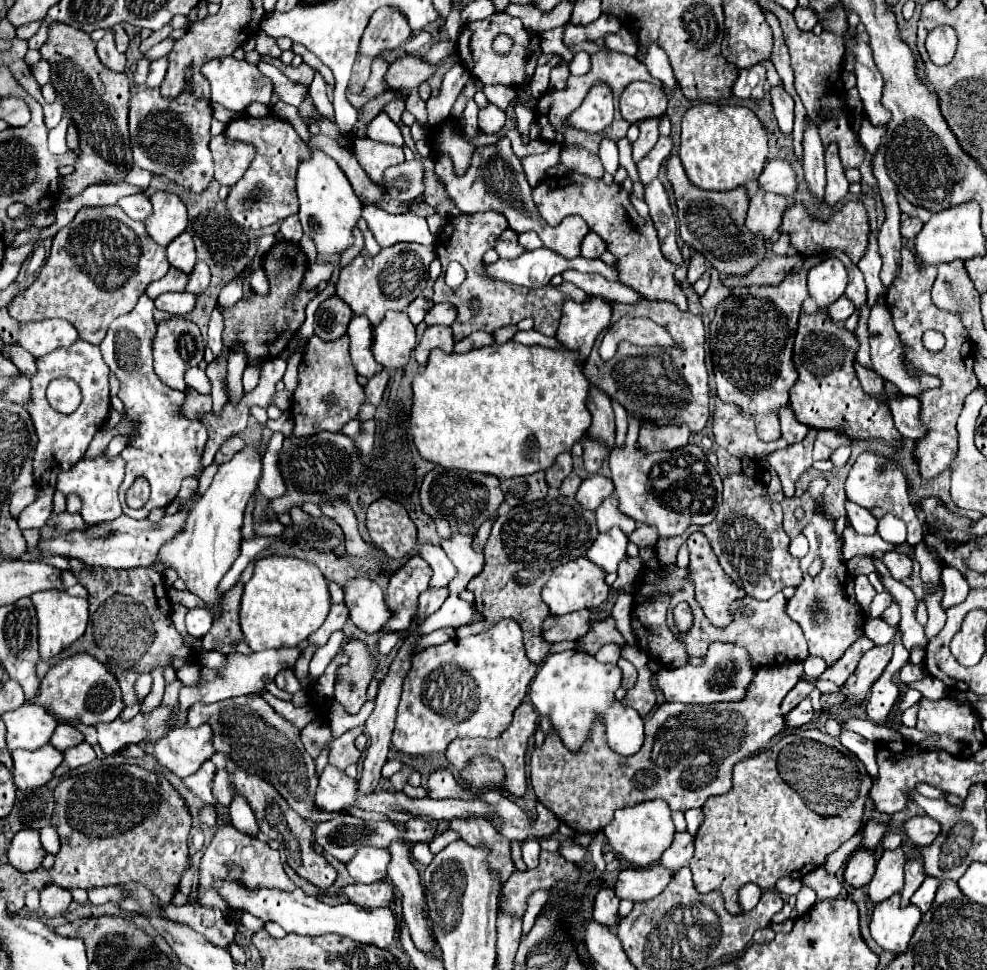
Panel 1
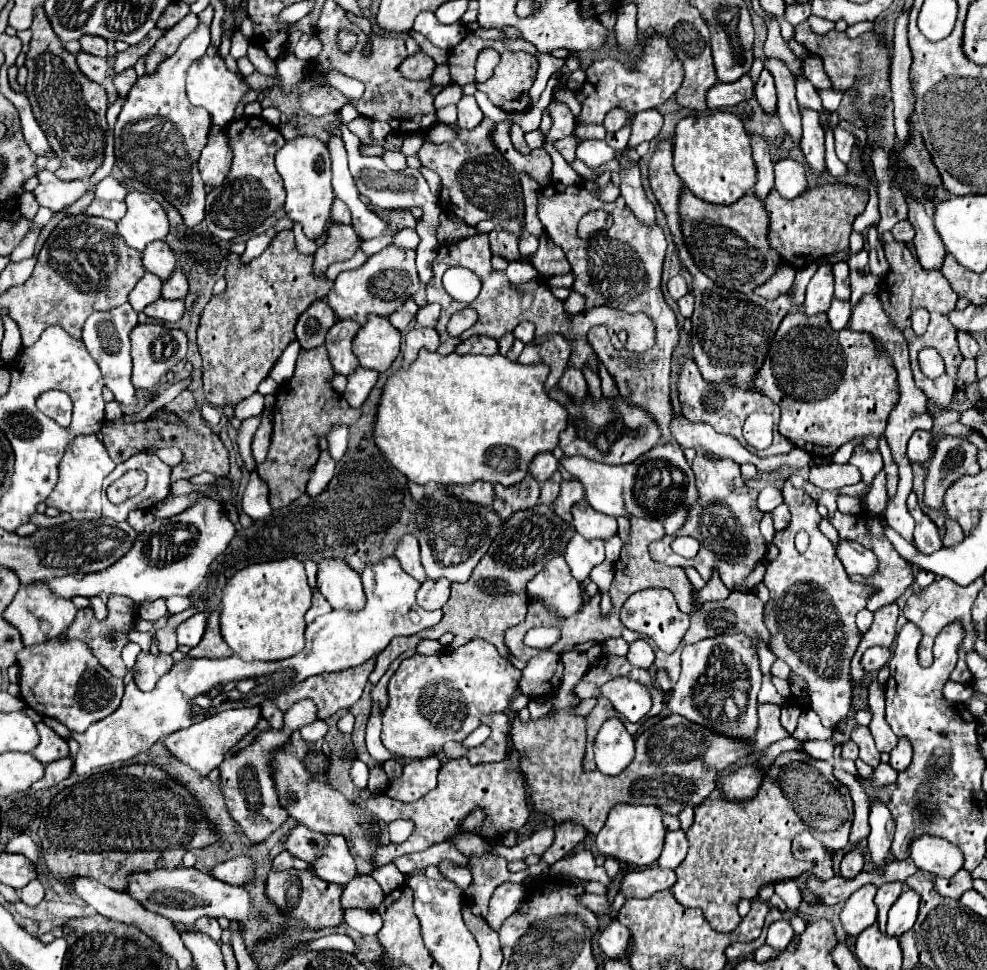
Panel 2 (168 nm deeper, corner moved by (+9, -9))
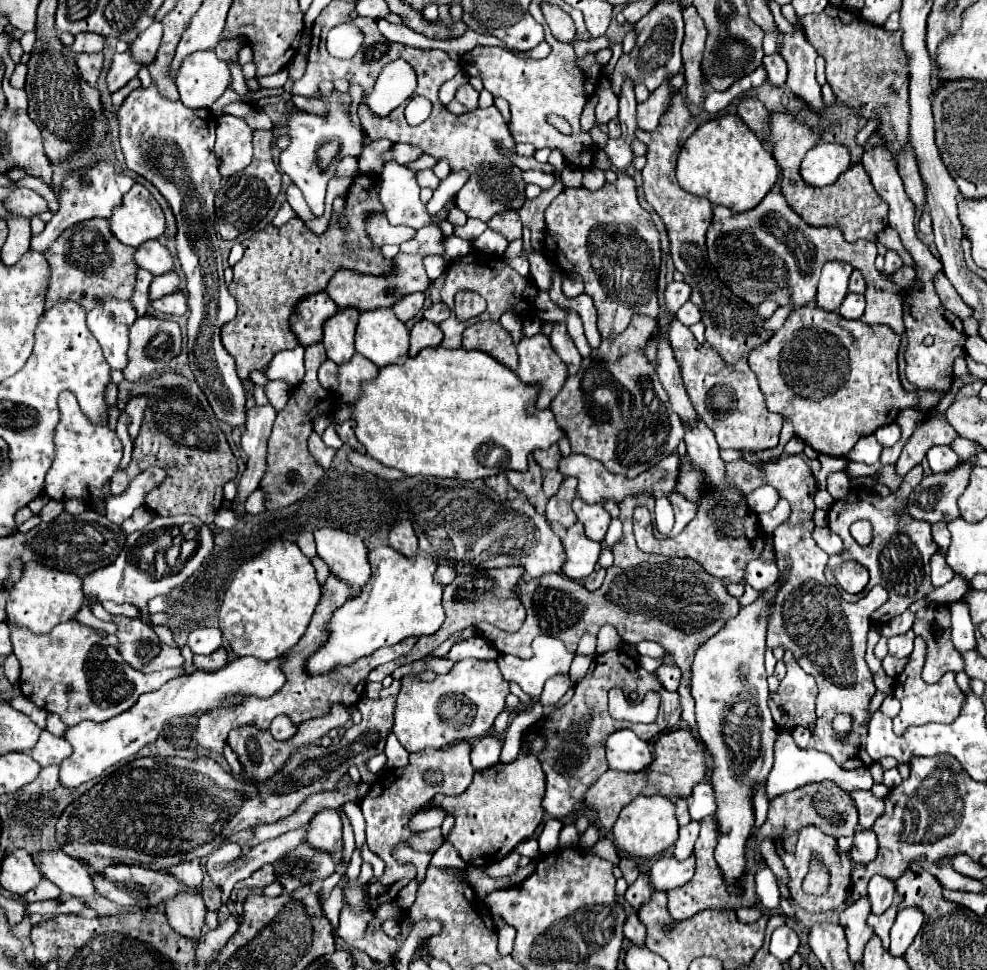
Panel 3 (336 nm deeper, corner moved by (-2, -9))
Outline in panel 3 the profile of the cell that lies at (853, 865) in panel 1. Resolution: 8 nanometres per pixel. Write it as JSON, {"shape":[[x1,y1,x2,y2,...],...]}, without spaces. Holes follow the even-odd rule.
{"shape":[[857,830,853,834,853,848,851,858,857,864,867,864,877,856,877,838,873,830]]}

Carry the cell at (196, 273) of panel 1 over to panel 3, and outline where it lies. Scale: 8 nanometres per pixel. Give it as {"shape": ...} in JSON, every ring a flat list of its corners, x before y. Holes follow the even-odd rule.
{"shape":[[167,272,167,274,161,274,161,276,153,278,149,298,157,300,157,298,161,298,165,294,175,292,175,290,179,290,179,276,175,272]]}

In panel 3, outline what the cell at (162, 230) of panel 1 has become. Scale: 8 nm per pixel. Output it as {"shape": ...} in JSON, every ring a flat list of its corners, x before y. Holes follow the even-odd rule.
{"shape":[[133,184,111,214,109,230,119,242,137,248,141,242,163,236,165,216,151,192,143,184]]}

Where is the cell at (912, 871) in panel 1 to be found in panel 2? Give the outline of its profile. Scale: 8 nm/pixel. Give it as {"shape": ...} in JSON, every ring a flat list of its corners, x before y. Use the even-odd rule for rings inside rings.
{"shape":[[898,880,896,882,888,882,888,884,882,884,878,888,876,904,878,904,878,924,880,924,880,930,886,930,888,910,898,900,898,896,902,894,902,888,904,888,904,882,898,882]]}

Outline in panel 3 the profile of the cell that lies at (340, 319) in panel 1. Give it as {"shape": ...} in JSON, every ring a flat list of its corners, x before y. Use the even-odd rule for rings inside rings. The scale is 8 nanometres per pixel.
{"shape":[[325,292,311,294,311,298,303,298,303,302,295,306,295,312,289,318,291,332,305,348,317,344,323,338,323,322,331,318,337,310,339,308]]}

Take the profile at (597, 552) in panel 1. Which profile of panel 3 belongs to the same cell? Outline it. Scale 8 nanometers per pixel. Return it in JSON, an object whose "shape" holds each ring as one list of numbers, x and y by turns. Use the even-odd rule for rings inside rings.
{"shape":[[575,522,571,528,567,528,567,534,561,538,563,550,567,554,563,562,563,574,571,580,583,580,595,570,601,544,589,540,583,534,583,524]]}

